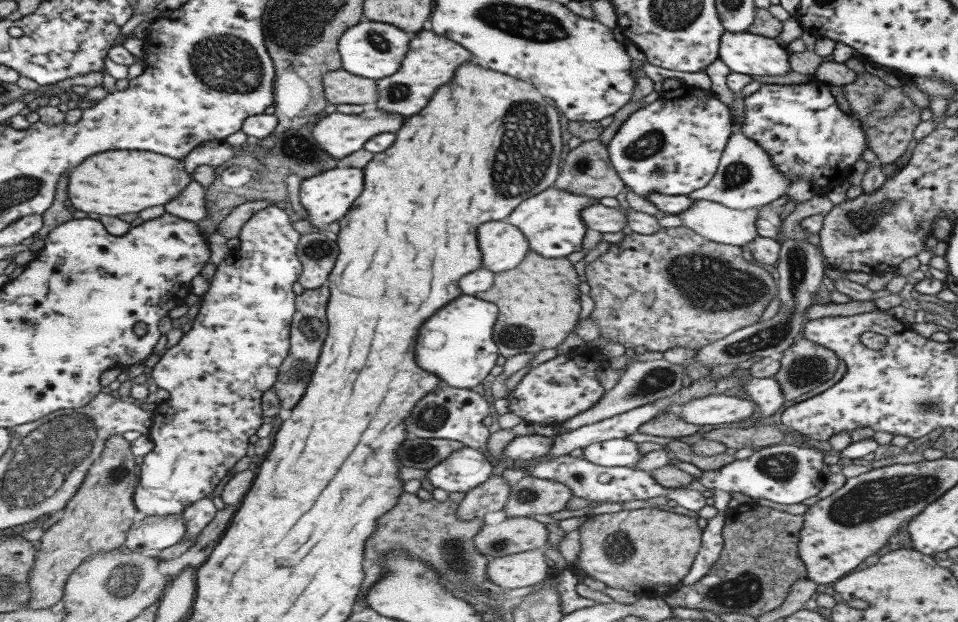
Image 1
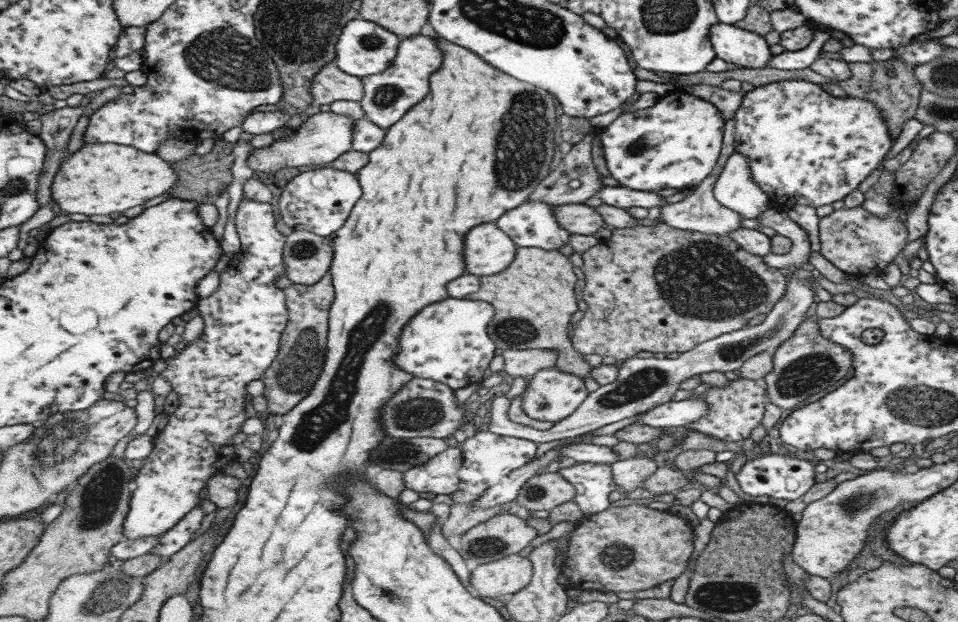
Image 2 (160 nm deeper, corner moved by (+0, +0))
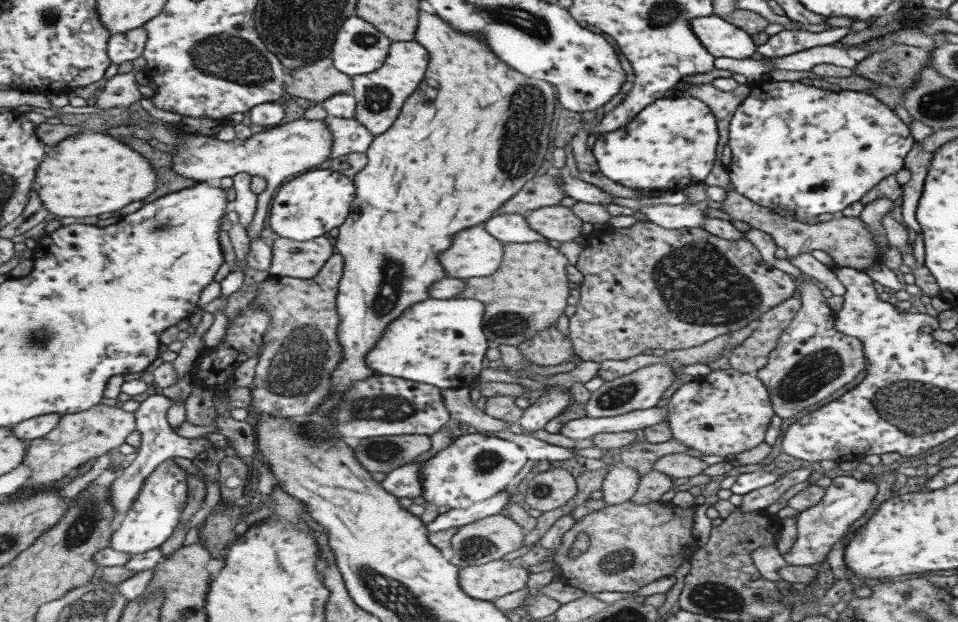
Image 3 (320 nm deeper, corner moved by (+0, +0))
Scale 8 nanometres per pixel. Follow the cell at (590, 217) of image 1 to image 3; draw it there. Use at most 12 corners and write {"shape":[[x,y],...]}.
{"shape":[[569,207],[521,214],[546,240],[573,241],[587,226]]}

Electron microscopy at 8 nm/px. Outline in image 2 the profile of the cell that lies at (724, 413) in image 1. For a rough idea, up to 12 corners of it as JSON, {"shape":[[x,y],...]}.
{"shape":[[698,397],[667,401],[640,413],[637,424],[671,429],[706,413]]}

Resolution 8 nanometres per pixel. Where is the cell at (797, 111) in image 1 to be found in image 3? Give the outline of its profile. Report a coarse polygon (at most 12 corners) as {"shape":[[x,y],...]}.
{"shape":[[749,83],[734,189],[790,221],[841,212],[915,139],[865,91]]}

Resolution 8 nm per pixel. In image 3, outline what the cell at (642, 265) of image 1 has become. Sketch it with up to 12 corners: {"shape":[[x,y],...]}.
{"shape":[[701,227],[586,228],[579,360],[699,346],[791,275]]}

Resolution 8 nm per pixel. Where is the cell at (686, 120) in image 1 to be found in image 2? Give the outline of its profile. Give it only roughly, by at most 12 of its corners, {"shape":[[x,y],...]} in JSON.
{"shape":[[674,89],[598,132],[636,191],[697,186],[724,120]]}

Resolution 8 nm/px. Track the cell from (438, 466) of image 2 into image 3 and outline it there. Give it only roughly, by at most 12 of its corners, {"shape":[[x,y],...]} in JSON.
{"shape":[[422,462],[390,470],[381,488],[395,499],[421,496]]}

